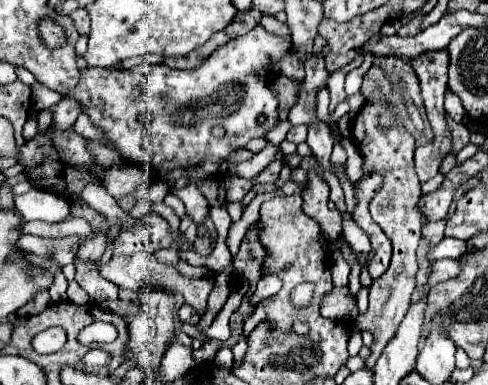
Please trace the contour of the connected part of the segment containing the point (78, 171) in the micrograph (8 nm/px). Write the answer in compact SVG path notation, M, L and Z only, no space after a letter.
M54 125L44 131L38 131L18 149L18 163L24 165L24 173L32 187L56 193L76 205L86 205L86 201L82 199L82 189L90 183L102 183L106 171L106 167L100 165L90 153L86 137L78 135L74 127L60 131Z

